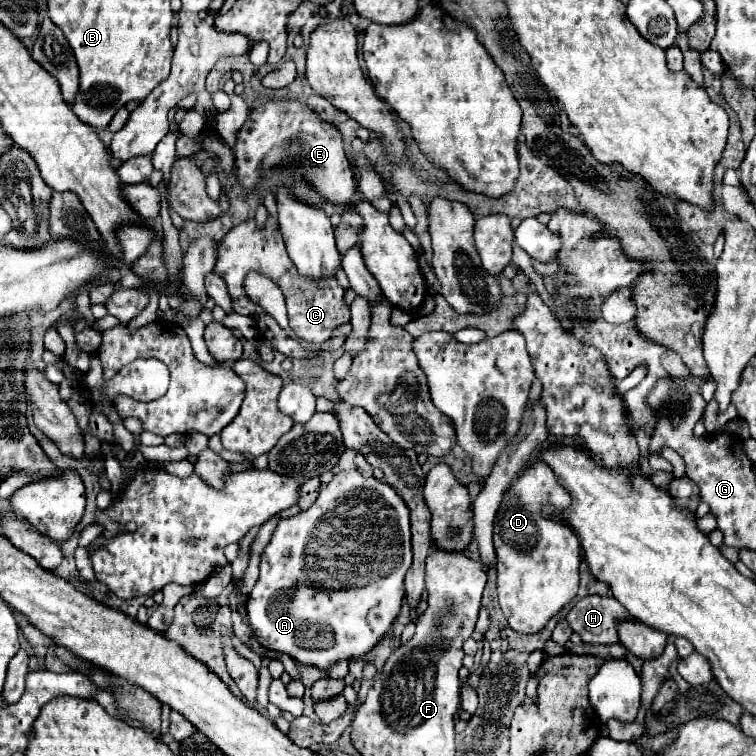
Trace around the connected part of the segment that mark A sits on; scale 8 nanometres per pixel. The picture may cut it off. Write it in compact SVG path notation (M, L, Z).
M356 469L354 471L342 471L342 473L334 475L334 479L328 485L320 485L318 499L306 511L300 511L298 515L282 519L278 523L270 543L266 545L266 549L260 555L260 577L258 577L258 581L256 581L256 585L254 585L252 593L250 593L250 597L248 597L248 603L246 603L248 621L250 621L250 625L252 625L254 633L256 633L256 639L260 641L262 647L282 651L282 653L294 657L296 661L300 661L302 665L318 667L320 671L328 671L338 661L350 661L350 659L360 659L360 657L368 655L388 635L388 631L396 623L396 617L398 617L398 613L402 609L402 601L406 597L404 575L408 573L410 565L412 565L410 511L408 511L406 503L402 501L402 497L388 483L376 481L374 477L364 477Z

